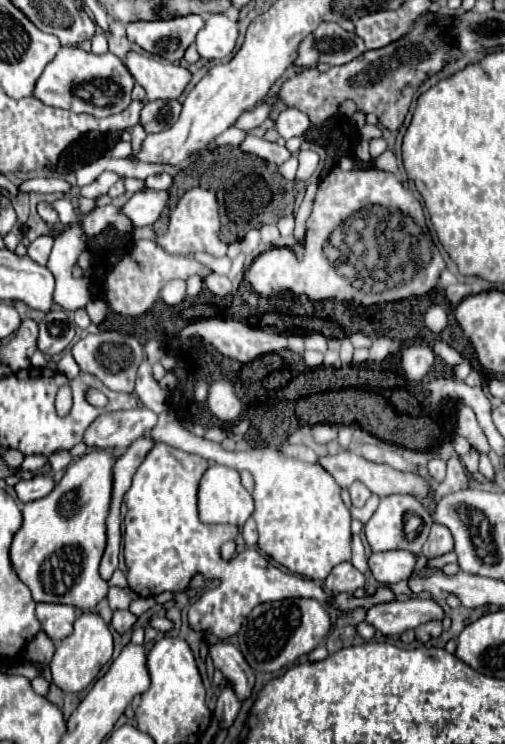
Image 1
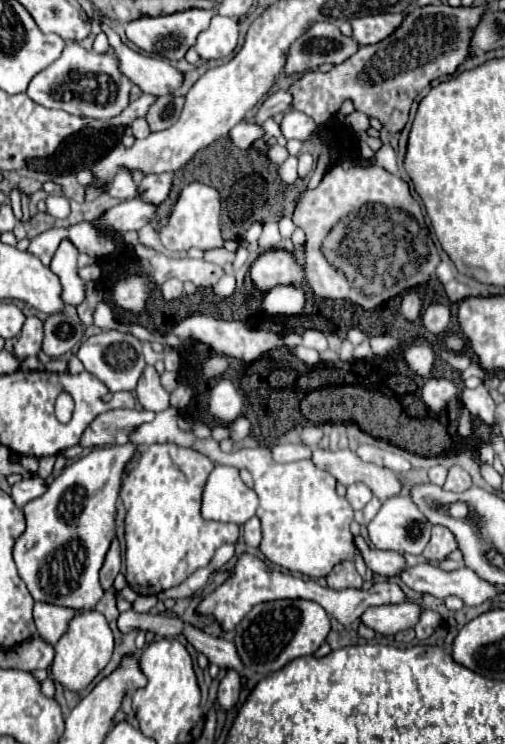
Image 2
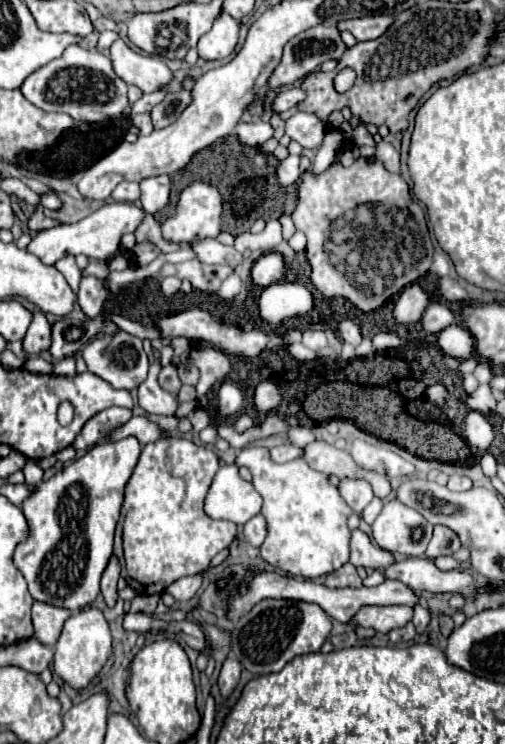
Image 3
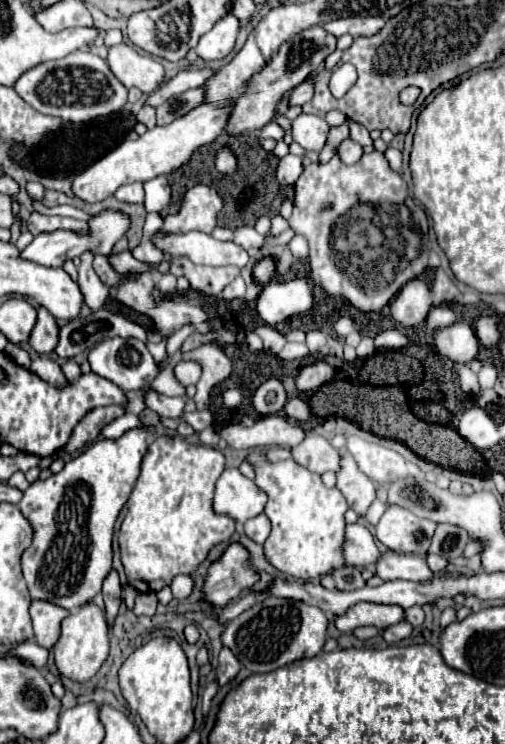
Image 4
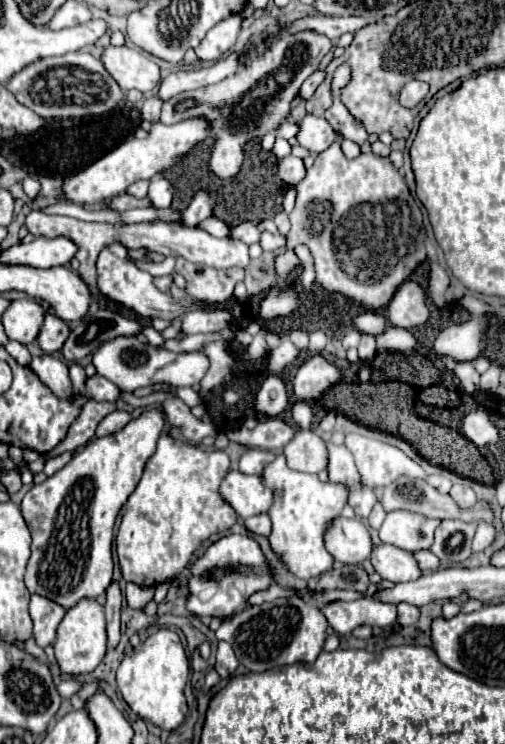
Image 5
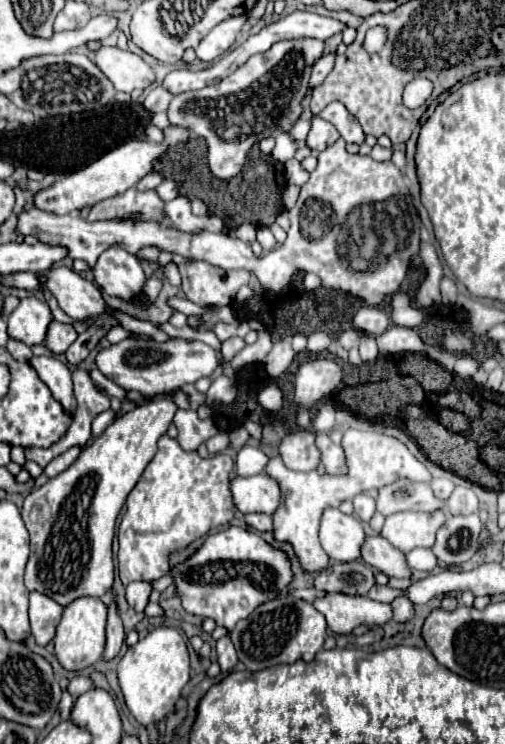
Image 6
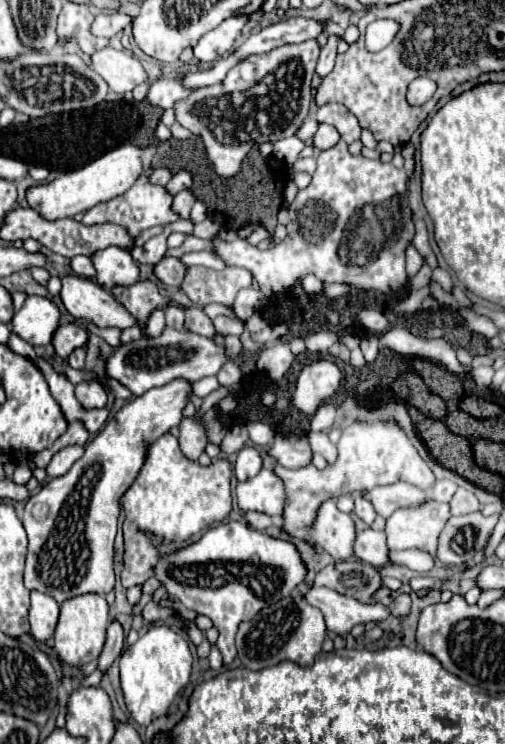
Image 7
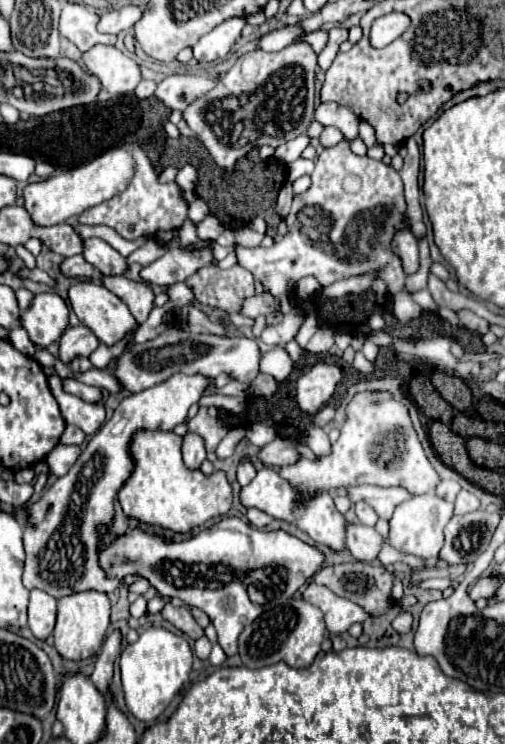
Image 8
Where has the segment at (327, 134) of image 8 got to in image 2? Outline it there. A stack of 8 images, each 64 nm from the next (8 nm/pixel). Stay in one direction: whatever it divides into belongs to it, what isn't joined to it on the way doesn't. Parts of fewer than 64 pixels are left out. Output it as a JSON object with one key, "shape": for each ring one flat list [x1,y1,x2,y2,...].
{"shape":[[290,110,284,116,280,128,282,128,282,134,284,134,286,140,296,138,296,140,306,142,306,140,310,140,312,136,318,134,318,124,312,122,312,118,308,118,306,114,300,114,298,110]]}

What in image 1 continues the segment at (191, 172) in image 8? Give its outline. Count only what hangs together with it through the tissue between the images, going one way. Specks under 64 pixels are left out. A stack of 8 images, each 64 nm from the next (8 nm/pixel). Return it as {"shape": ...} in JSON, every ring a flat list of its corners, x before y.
{"shape":[[160,172,160,174,156,174,156,176,148,176,148,178,144,180,144,184,146,184,146,188,156,190,156,192,168,190,168,188,172,186,172,176,170,176,168,172]]}

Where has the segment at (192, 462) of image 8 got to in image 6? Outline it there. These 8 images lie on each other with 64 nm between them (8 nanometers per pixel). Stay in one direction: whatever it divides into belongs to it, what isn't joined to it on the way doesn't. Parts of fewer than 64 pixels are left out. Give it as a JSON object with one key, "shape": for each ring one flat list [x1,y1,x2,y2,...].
{"shape":[[178,410,174,416,174,424,178,428,178,442,188,452,198,450,202,442,218,432,216,424,212,420,200,420,196,410]]}

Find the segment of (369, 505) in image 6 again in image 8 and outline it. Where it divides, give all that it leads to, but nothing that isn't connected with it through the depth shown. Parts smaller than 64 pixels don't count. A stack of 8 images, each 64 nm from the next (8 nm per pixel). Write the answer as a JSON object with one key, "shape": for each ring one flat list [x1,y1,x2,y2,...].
{"shape":[[358,502,358,504,354,504,354,508,356,508,356,516,358,516,358,520,360,520,362,524,366,524,366,526,374,526,374,524,378,522,376,512,374,512,368,504]]}

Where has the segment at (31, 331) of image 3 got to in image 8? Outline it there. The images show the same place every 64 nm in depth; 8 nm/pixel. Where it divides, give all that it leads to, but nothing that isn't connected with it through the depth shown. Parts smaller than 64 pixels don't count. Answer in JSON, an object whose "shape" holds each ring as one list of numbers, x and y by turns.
{"shape":[[70,326,60,338,60,360,70,364,76,356,90,356,98,348,98,338,86,326]]}

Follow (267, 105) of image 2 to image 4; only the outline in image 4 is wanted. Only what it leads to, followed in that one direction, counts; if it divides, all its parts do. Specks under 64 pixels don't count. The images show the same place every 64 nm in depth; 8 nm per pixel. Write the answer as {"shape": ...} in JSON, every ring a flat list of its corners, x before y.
{"shape":[[308,78,304,80,300,86,296,86,292,92,290,92,290,102,292,104,306,104,312,100,312,94,314,94,314,80]]}

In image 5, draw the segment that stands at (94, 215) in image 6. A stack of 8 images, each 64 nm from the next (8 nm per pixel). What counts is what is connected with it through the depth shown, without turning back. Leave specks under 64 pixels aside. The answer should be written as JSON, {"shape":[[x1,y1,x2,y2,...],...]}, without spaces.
{"shape":[[120,194,112,200,106,202,110,210,130,210,130,208,150,208,152,202,148,202,148,196,144,198,134,198,132,194]]}

